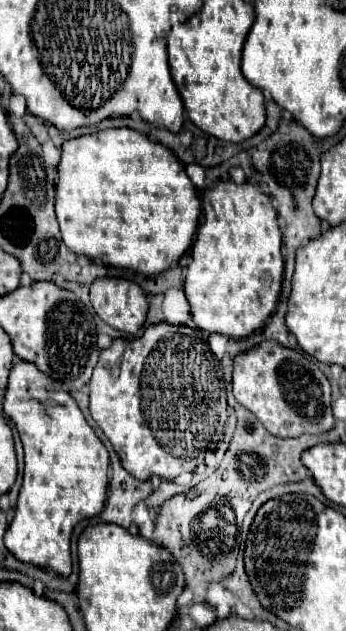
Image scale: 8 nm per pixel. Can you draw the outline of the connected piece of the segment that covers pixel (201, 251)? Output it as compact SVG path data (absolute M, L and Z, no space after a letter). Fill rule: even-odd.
M222 181L216 189L208 189L202 195L204 221L198 229L196 243L192 247L192 263L186 269L184 293L190 303L190 313L198 329L208 333L228 335L232 339L250 337L254 331L262 329L268 317L276 311L276 303L282 291L284 277L284 257L280 253L280 229L278 215L272 201L252 183L236 185L234 181Z

